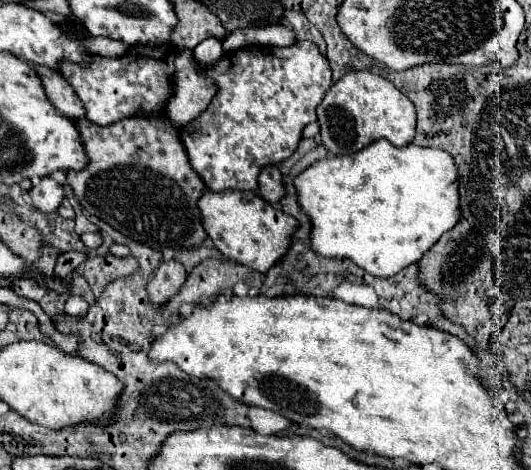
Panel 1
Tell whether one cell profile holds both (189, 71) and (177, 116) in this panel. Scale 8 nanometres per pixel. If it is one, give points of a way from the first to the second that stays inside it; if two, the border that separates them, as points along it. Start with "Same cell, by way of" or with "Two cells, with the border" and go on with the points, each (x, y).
Same cell, by way of (194, 83)

